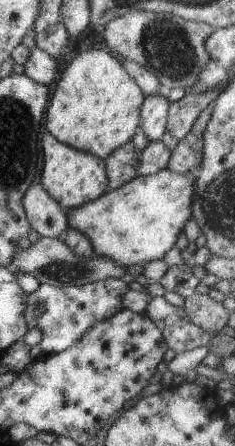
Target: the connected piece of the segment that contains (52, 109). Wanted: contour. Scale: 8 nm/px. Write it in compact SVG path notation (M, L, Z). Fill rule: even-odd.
M90 49L78 53L61 69L46 107L44 127L60 143L103 160L113 149L130 142L138 131L143 99L142 90L121 62L106 51Z

